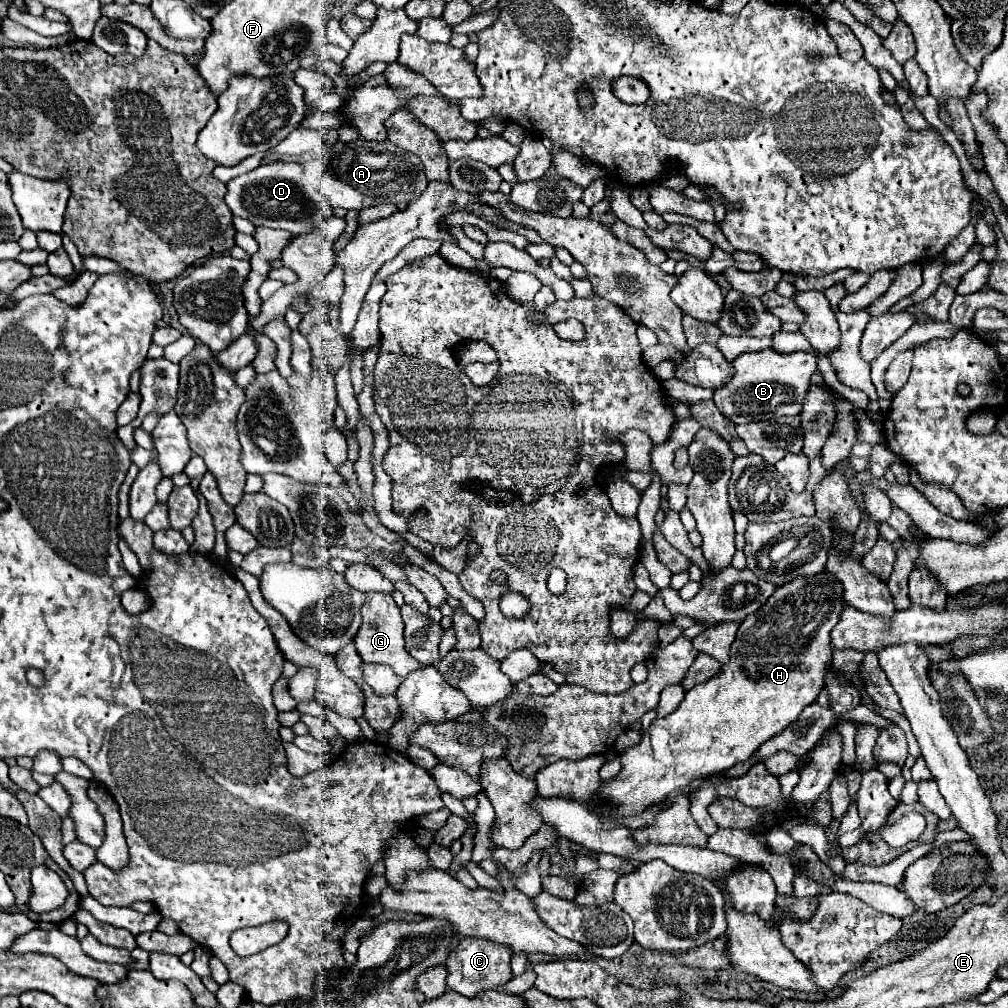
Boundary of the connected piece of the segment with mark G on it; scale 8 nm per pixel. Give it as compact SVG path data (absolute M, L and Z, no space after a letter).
M367 593L367 601L363 603L361 617L363 617L363 623L361 623L361 629L355 637L355 645L357 645L357 651L359 651L359 655L365 663L389 665L395 671L395 675L401 677L401 679L423 667L405 649L403 619L401 619L399 607L395 605L391 595L387 595L387 593Z

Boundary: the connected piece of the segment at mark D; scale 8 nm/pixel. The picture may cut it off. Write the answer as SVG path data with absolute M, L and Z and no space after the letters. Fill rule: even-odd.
M265 163L245 175L235 177L227 183L225 201L233 215L245 217L257 227L283 229L295 235L311 233L327 219L327 197L323 197L323 193L319 193L319 189L307 181L303 175L303 165L299 163Z

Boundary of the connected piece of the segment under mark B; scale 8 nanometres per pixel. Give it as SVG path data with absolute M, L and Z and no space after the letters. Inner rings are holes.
M767 347L755 353L743 353L733 361L735 377L723 387L715 389L715 405L735 425L751 421L767 421L783 415L799 415L803 411L803 399L809 391L809 379L817 367L813 353L777 353Z

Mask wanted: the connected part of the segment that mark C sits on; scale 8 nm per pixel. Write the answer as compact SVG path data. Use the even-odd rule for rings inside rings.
M463 937L455 949L451 949L445 967L447 967L447 987L451 991L457 991L465 997L475 997L479 991L487 989L499 989L503 987L511 977L511 951L503 945L493 945L487 939L475 939L475 937Z

